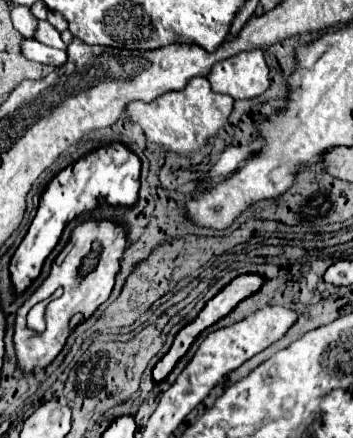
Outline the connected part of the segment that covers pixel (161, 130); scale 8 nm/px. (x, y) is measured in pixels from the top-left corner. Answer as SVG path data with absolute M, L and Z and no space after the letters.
M192 78L182 90L178 92L166 92L158 96L152 102L130 102L128 112L130 120L140 124L148 142L160 144L166 150L178 152L178 154L190 154L206 144L208 138L212 138L228 120L232 112L234 100L230 96L212 94L208 78Z

